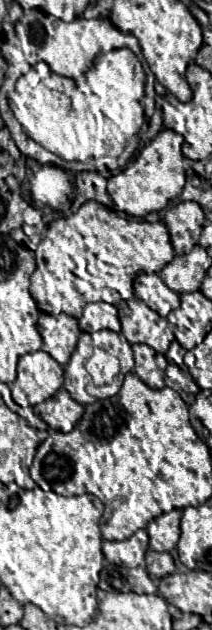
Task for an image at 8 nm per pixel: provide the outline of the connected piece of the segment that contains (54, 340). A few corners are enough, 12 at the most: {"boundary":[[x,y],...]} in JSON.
{"boundary":[[71,315],[39,317],[43,351],[65,365],[81,329]]}

